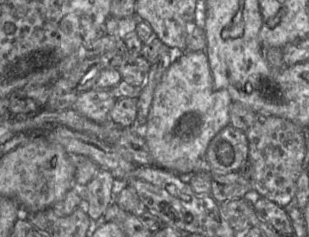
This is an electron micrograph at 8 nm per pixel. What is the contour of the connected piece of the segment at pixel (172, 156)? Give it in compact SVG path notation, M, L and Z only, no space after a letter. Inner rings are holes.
M206 51L184 52L176 55L154 91L149 115L142 130L142 135L154 159L154 166L183 177L194 174L197 163L205 158L210 141L230 124L229 109L232 102L227 90L214 88Z

